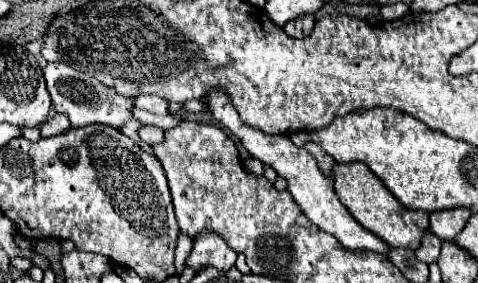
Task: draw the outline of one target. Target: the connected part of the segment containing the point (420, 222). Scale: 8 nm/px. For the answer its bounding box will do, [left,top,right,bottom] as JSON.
[333,164,429,250]

